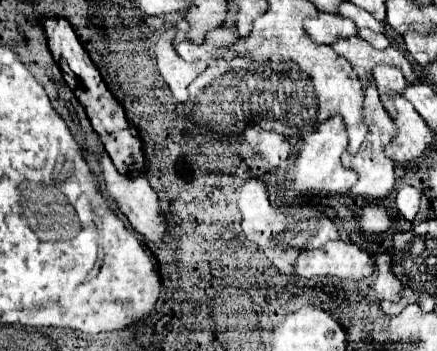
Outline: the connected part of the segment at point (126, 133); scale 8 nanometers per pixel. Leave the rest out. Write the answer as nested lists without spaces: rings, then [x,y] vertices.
[[[51,16],[51,20],[43,20],[43,30],[47,36],[47,44],[49,50],[53,54],[53,60],[57,62],[57,66],[63,72],[65,82],[69,84],[69,88],[73,90],[73,94],[77,96],[77,100],[83,104],[93,130],[99,134],[105,150],[109,152],[113,164],[117,166],[119,172],[127,172],[127,170],[143,170],[143,150],[141,150],[141,142],[137,138],[137,130],[127,122],[125,112],[121,108],[121,104],[109,94],[99,70],[93,66],[91,58],[87,54],[83,54],[83,46],[77,40],[71,24],[63,18],[55,18]]]

